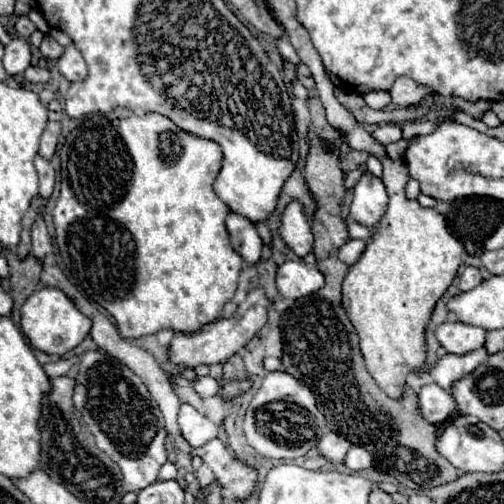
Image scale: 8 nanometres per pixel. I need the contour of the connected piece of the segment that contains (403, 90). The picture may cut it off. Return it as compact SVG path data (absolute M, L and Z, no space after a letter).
M397 77L395 83L393 83L393 87L391 87L391 91L389 91L391 101L393 101L397 107L415 105L415 103L419 103L419 101L421 101L425 95L429 95L429 93L431 93L431 91L429 91L425 85L413 81L411 77Z

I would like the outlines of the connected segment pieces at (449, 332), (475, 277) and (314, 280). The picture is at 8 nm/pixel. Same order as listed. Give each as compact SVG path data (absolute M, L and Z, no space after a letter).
M447 321L435 331L435 335L437 335L439 343L445 347L445 351L455 353L455 355L475 351L475 347L479 347L479 343L485 343L485 333L487 333L485 329L467 325L461 321Z
M465 267L465 271L459 277L459 289L461 291L471 291L481 281L483 281L483 277L481 277L481 271L477 267Z
M285 261L277 269L275 283L283 297L299 299L319 291L325 285L325 277L319 269L309 267L303 261Z

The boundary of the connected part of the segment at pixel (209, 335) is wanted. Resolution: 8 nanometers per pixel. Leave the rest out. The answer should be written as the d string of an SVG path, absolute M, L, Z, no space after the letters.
M255 287L253 291L247 293L245 301L237 307L237 313L231 319L219 319L215 323L209 323L195 335L175 333L175 337L169 343L169 361L173 365L185 365L189 369L195 369L197 365L225 363L243 345L247 345L247 341L251 341L251 337L267 323L267 307L269 307L269 301L265 297L265 291L261 287Z

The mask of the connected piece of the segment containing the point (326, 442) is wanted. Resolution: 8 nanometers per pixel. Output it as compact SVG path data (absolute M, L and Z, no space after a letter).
M329 431L329 433L327 433L323 439L319 439L319 443L317 443L319 453L321 453L327 461L331 461L331 463L335 463L335 465L345 461L345 455L347 455L349 447L351 447L351 443L347 443L347 439L343 439L341 435L335 435L333 431Z

